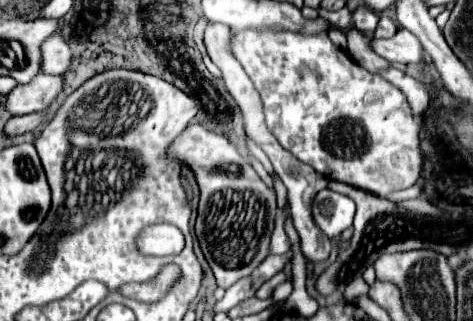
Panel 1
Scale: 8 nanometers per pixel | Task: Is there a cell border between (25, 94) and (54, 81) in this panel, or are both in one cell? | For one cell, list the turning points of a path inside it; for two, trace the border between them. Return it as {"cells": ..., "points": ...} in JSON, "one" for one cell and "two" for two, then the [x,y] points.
{"cells":"one","points":[[38,85]]}

